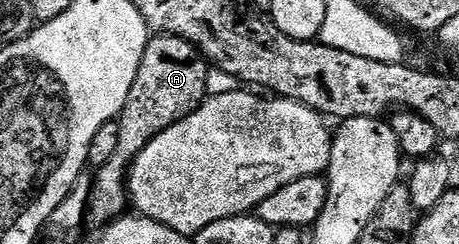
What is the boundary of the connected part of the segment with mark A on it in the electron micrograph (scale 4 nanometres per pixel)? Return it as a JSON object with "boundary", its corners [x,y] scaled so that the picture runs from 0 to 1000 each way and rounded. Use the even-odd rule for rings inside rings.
{"boundary":[[[368,143],[329,148],[318,184],[314,242],[305,258],[305,291],[296,291],[296,324],[288,340],[288,373],[279,373],[279,406],[255,484],[259,512],[259,586],[251,631],[211,680],[214,713],[203,713],[196,766],[196,811],[187,836],[190,926],[220,930],[255,906],[279,857],[279,713],[283,672],[366,520],[375,520],[392,488],[401,488],[418,455],[427,455],[449,410],[449,303],[453,254],[431,197],[399,152]]]}

